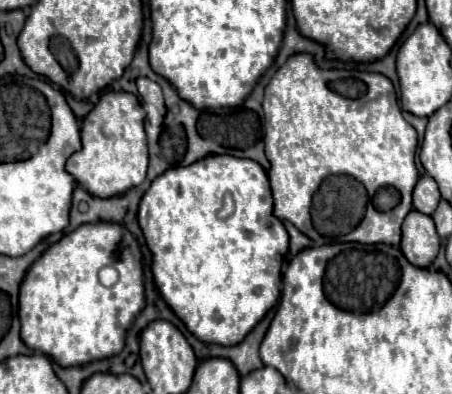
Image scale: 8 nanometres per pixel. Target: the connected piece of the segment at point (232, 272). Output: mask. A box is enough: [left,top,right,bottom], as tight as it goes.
[139,155,289,345]

